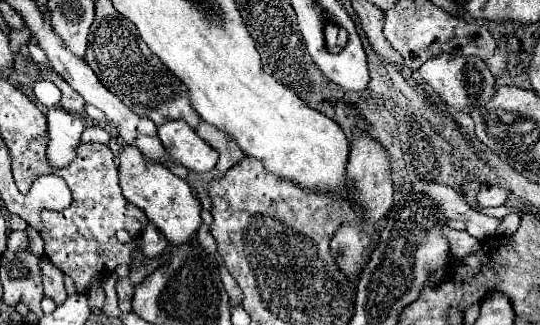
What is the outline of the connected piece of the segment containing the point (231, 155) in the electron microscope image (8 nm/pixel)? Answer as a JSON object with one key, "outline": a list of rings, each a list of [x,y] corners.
{"outline":[[[200,122],[196,134],[206,140],[216,152],[218,152],[218,164],[216,164],[216,180],[222,178],[226,174],[226,170],[230,170],[232,166],[236,166],[242,158],[244,152],[238,148],[238,144],[228,136],[228,134],[220,134],[218,128],[210,126],[208,122]]]}

